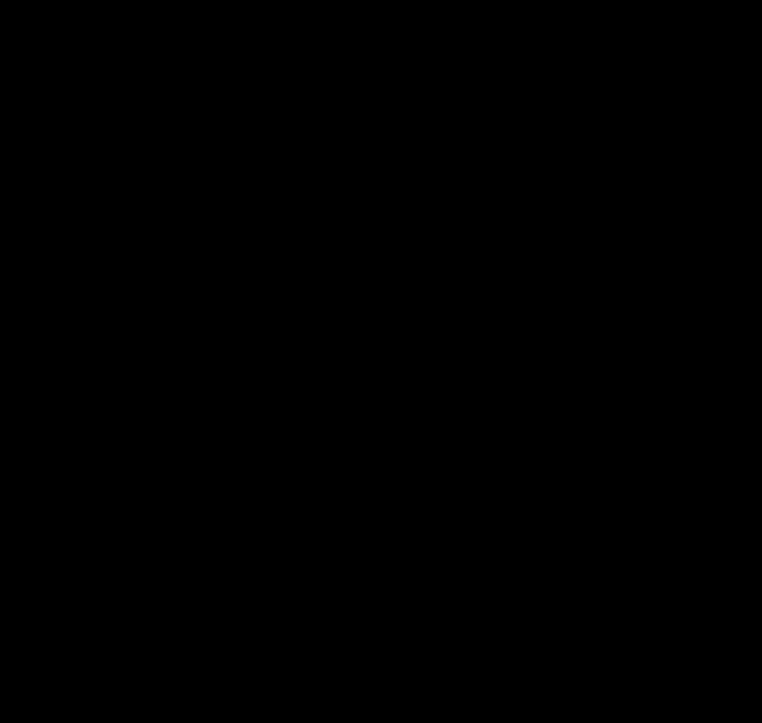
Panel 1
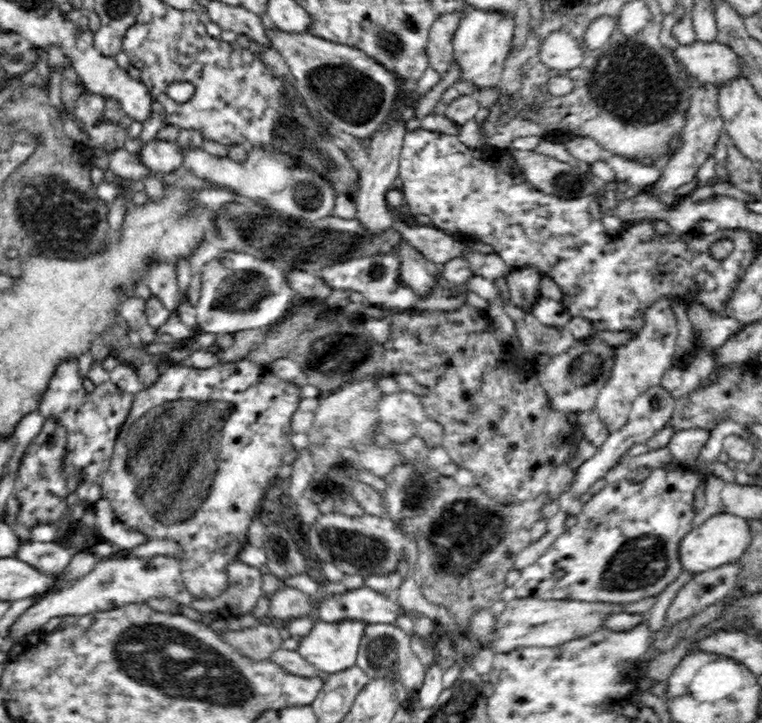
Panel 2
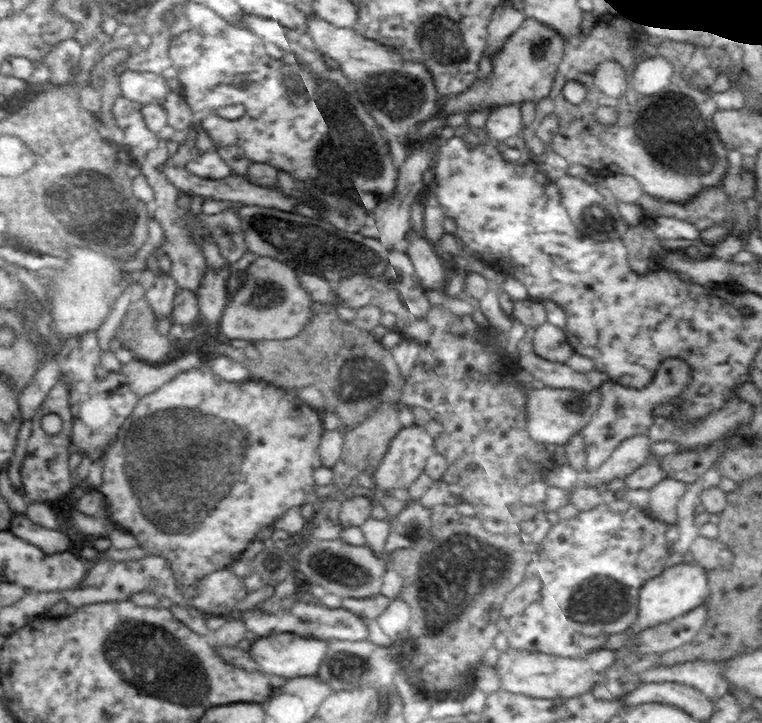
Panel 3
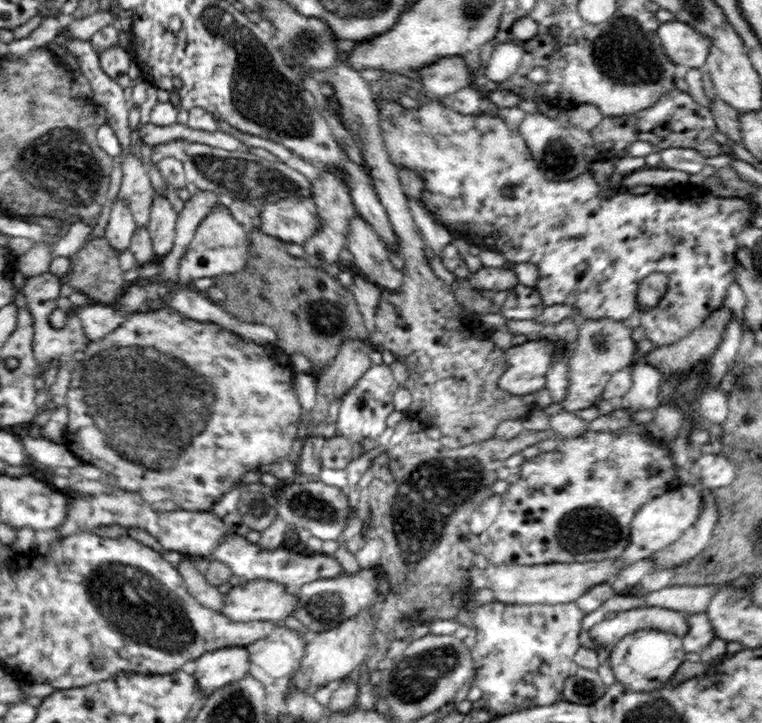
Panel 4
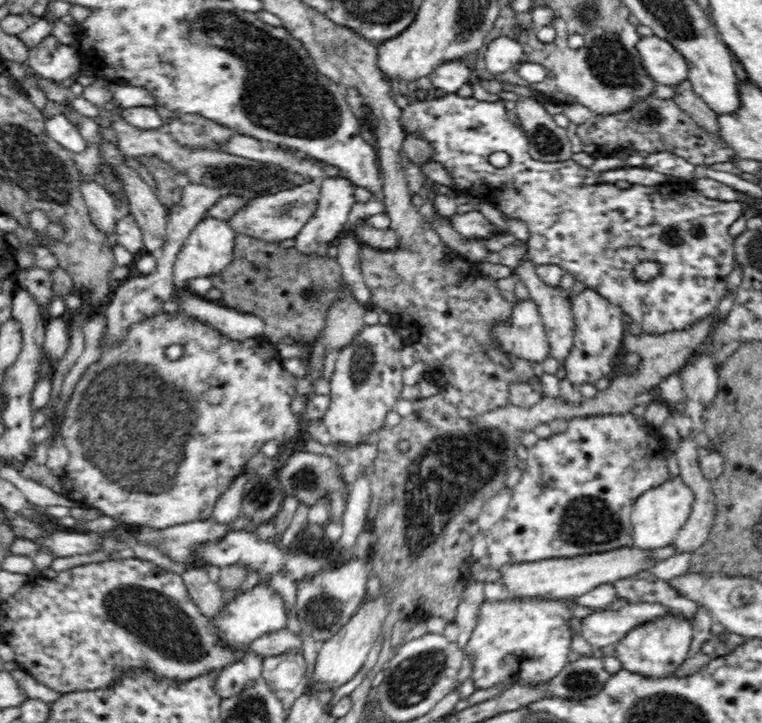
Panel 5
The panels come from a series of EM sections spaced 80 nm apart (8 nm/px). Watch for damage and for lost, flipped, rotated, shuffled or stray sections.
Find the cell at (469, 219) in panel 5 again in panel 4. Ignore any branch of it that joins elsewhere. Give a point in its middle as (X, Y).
(502, 279)

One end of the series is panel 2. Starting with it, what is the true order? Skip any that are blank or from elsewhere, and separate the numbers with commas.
2, 3, 4, 5

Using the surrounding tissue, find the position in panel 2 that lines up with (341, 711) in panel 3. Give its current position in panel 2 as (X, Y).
(374, 694)

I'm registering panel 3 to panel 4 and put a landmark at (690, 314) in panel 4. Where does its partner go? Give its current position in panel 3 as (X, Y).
(705, 403)

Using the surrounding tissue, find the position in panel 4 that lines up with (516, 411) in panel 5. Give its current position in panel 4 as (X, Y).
(498, 435)

